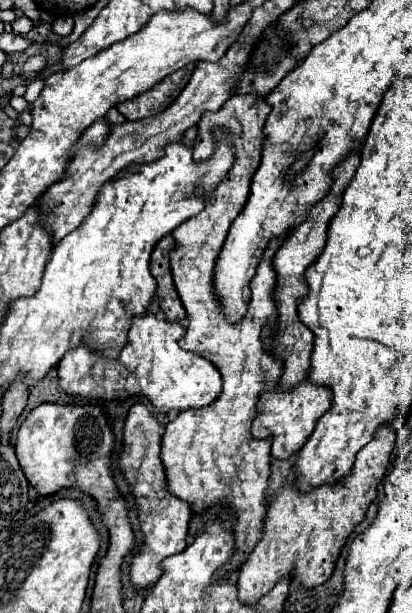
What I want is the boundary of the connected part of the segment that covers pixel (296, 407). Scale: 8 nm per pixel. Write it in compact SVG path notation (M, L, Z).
M308 379L302 385L298 385L298 389L294 389L292 393L282 393L280 389L274 389L272 393L264 393L258 403L260 415L252 423L252 437L256 439L270 437L272 457L290 459L308 441L308 437L316 427L316 421L330 409L330 403L332 403L330 389L316 387Z

